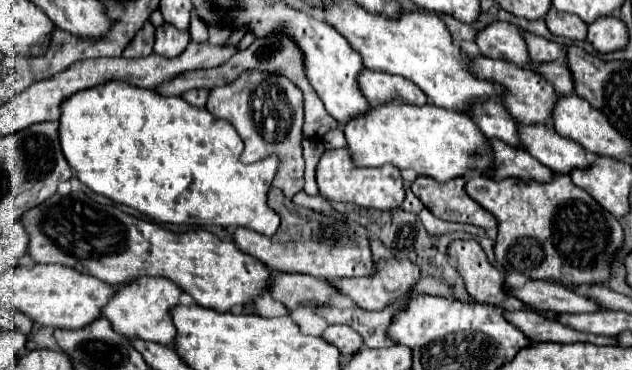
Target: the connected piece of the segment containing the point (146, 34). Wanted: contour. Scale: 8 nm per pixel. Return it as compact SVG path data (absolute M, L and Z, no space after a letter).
M147 22L147 26L143 26L141 32L137 32L137 36L133 38L133 42L125 48L123 56L127 56L127 58L148 56L153 53L154 41L155 27Z

